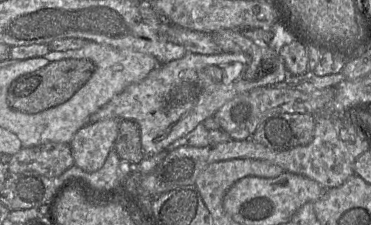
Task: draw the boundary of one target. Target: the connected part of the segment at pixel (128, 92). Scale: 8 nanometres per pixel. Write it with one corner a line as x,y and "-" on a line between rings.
221,52
219,54
213,54
213,55
204,55
204,54
197,54
197,53
186,53
183,57
170,61
168,63
164,64
158,64
156,68
154,68
144,79
141,81
138,81
136,83
133,83
126,87
122,92
114,96
108,103
106,103
104,106
102,106
98,111
93,113
89,118
89,124
96,123
98,121
102,121
105,119
130,119
135,122
137,122
139,129
140,129
140,138
141,138
141,146
144,152
144,157
151,157
155,154
158,154
165,150
168,145
170,145
175,140
185,136
190,131
192,131
198,124
202,123
205,119
208,117
213,117
214,114
229,100
233,99
237,95
240,95
242,93
248,92
250,90
260,88
260,87
267,87
271,85
275,85
276,83
280,83
285,80
285,78
288,76
288,71
286,69
286,66
284,63
281,62
275,62
277,61
277,58
274,59
274,63
271,63
266,71
262,74
257,74
257,79
249,81
245,79
245,73
248,68
248,66
251,64
251,57
248,54
245,53
226,53

